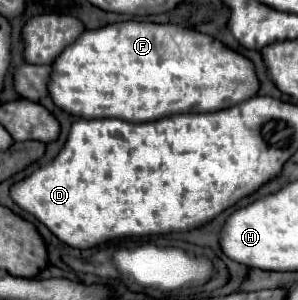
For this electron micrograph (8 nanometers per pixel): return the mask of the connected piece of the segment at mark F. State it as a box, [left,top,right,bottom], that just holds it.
[47,20,259,122]

